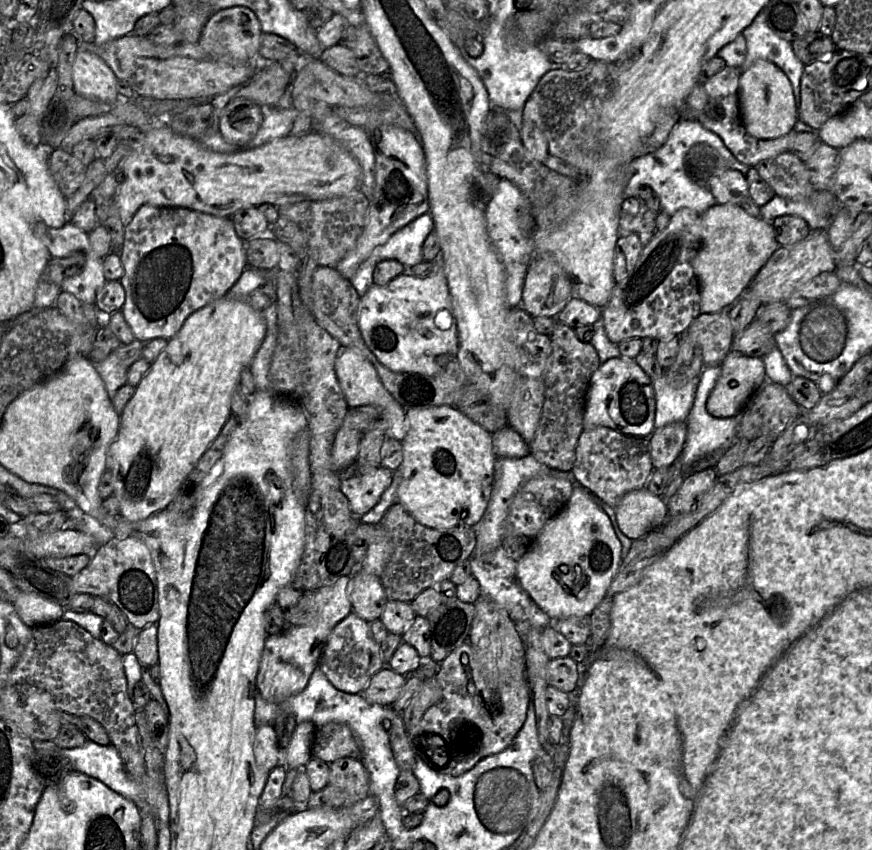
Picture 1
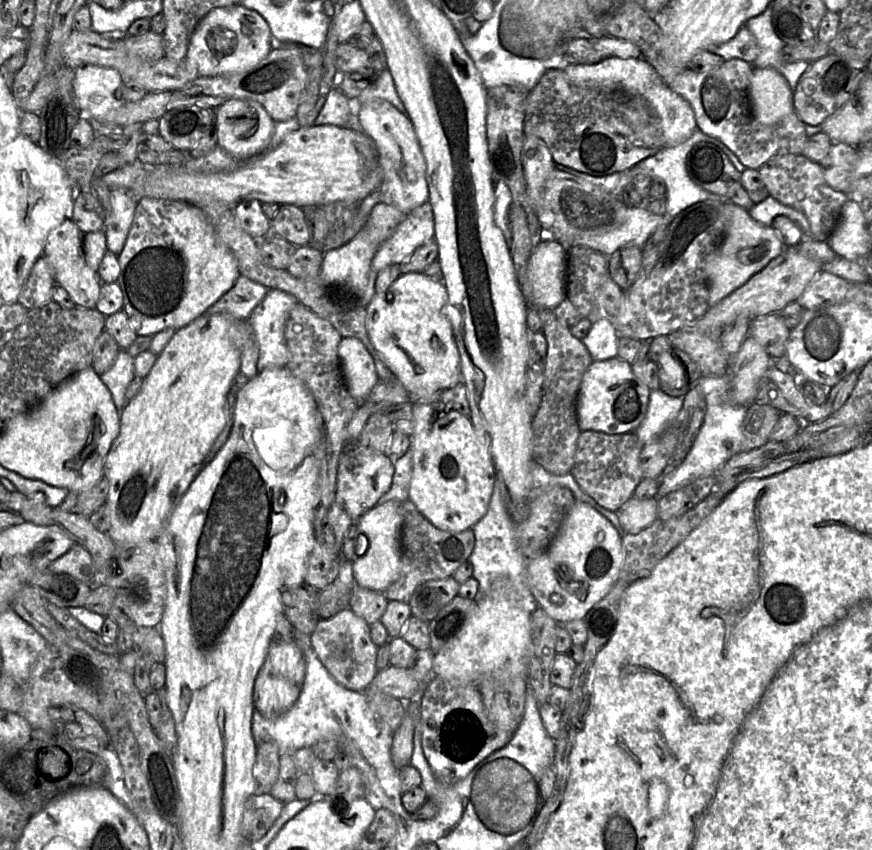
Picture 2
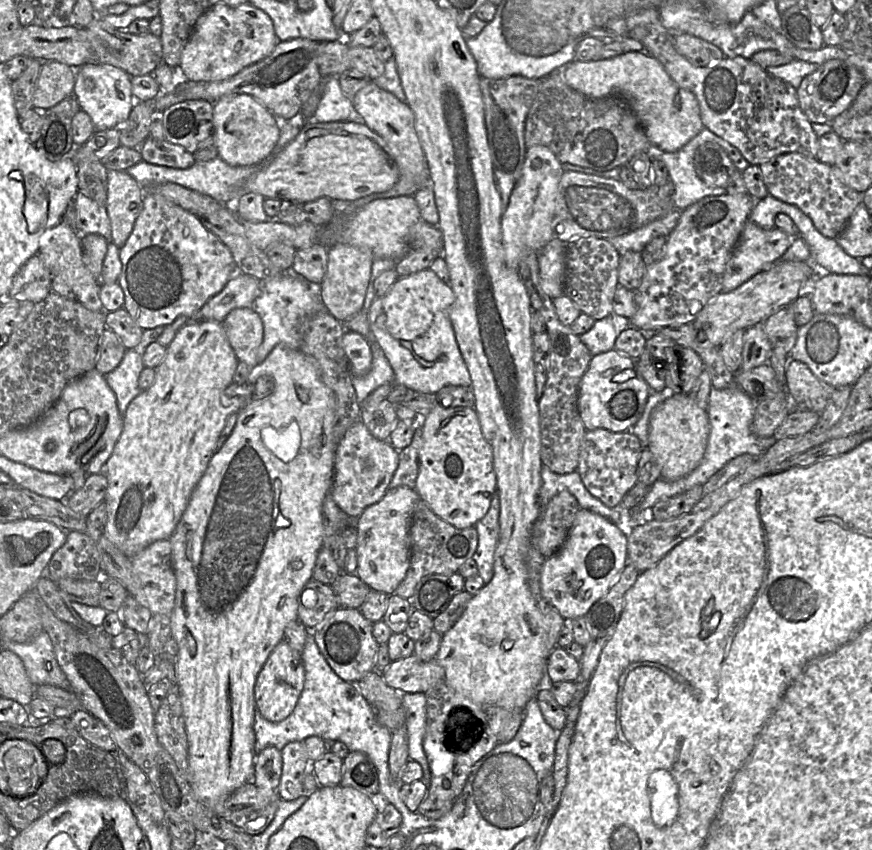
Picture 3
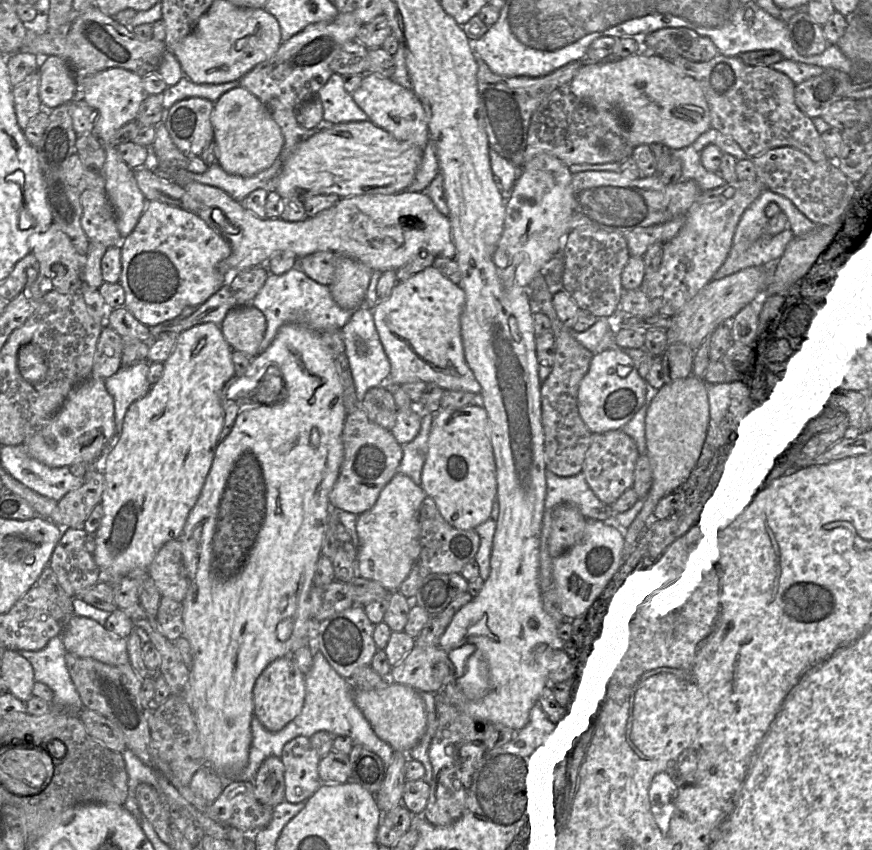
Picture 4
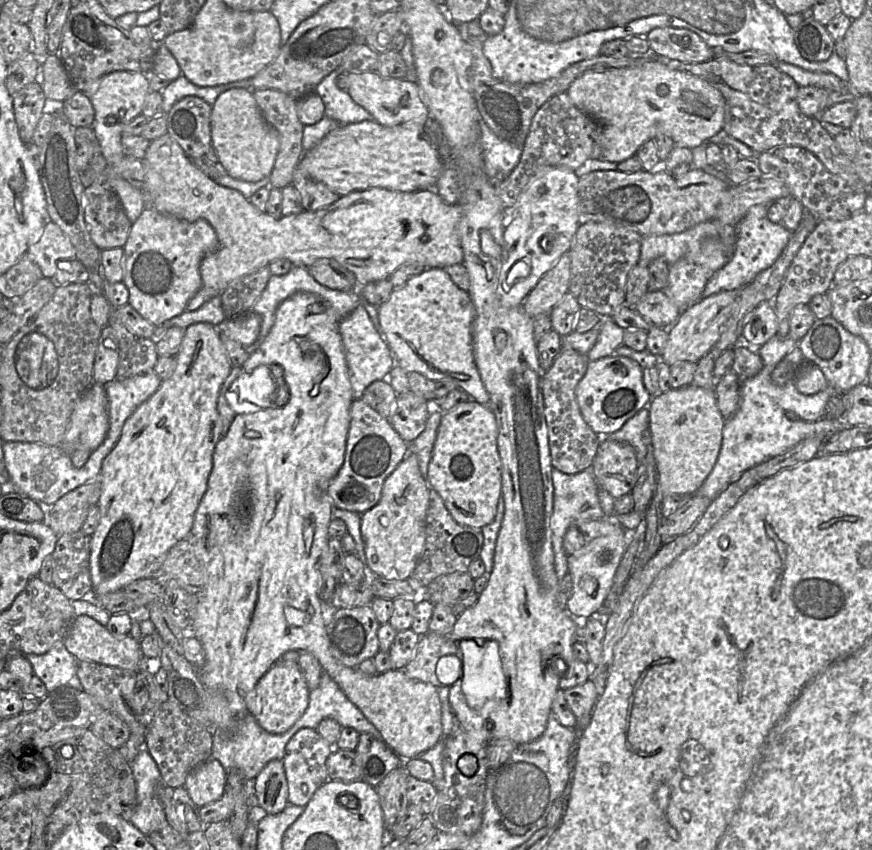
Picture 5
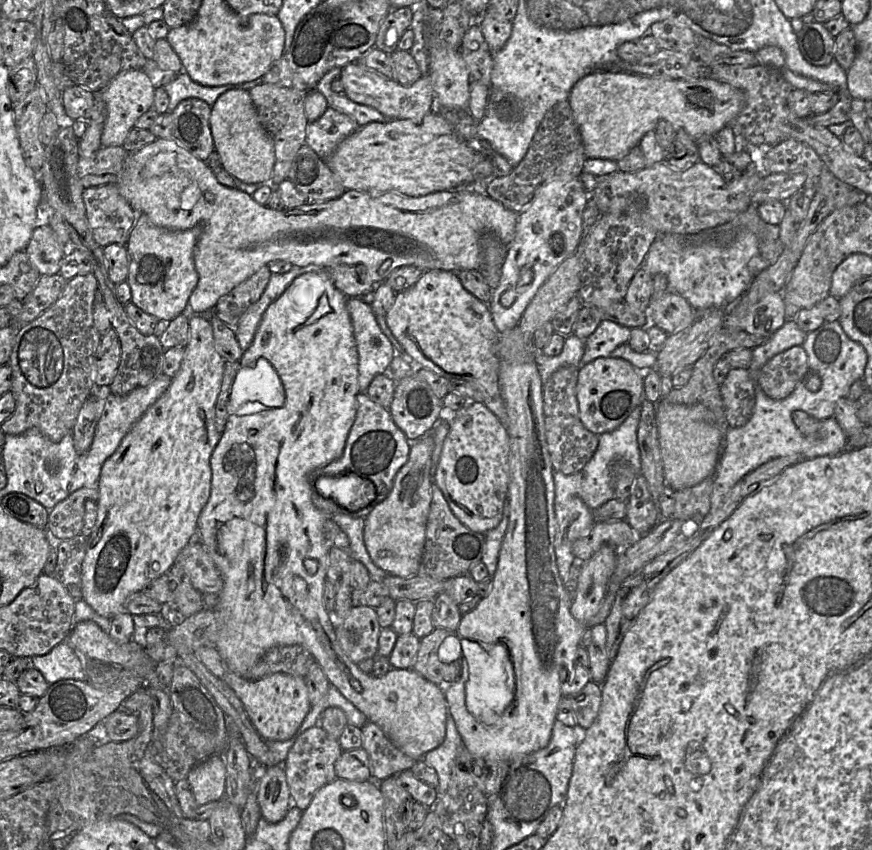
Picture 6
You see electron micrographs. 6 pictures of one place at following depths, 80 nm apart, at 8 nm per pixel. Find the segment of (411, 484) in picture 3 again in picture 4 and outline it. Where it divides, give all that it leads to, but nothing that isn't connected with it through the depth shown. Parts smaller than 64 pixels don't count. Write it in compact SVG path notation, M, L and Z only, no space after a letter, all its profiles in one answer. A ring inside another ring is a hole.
M434 414L422 418L421 429L417 436L403 446L403 457L398 472L410 477L417 485L421 484L422 469L428 452L428 439Z

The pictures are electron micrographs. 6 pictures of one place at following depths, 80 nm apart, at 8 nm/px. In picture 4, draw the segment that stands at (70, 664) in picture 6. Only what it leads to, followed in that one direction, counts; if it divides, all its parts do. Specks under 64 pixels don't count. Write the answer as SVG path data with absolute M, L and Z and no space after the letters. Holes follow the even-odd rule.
M61 636L50 639L39 651L18 652L32 665L35 682L46 684L53 691L53 706L68 715L78 715L83 710L80 696L66 666L67 651Z

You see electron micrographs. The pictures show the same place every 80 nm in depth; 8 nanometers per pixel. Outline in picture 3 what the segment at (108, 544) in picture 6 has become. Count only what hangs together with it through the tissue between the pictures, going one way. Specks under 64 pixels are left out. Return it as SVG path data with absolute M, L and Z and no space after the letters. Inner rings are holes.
M190 321L183 325L170 344L166 354L155 370L153 384L139 393L128 405L122 418L122 431L113 451L106 461L103 473L108 481L105 497L108 519L103 535L115 544L126 556L133 557L156 540L169 539L174 533L197 483L205 473L210 458L216 452L218 437L227 420L226 409L221 405L221 393L232 383L239 360L235 355L224 330L223 323L215 321Z

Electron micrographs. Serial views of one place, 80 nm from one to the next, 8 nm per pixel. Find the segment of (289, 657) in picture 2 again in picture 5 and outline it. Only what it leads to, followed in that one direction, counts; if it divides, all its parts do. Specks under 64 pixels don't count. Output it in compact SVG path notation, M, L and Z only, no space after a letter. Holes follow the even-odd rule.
M275 662L259 679L255 688L245 695L248 714L271 734L283 734L301 718L309 703L305 678L296 662Z

